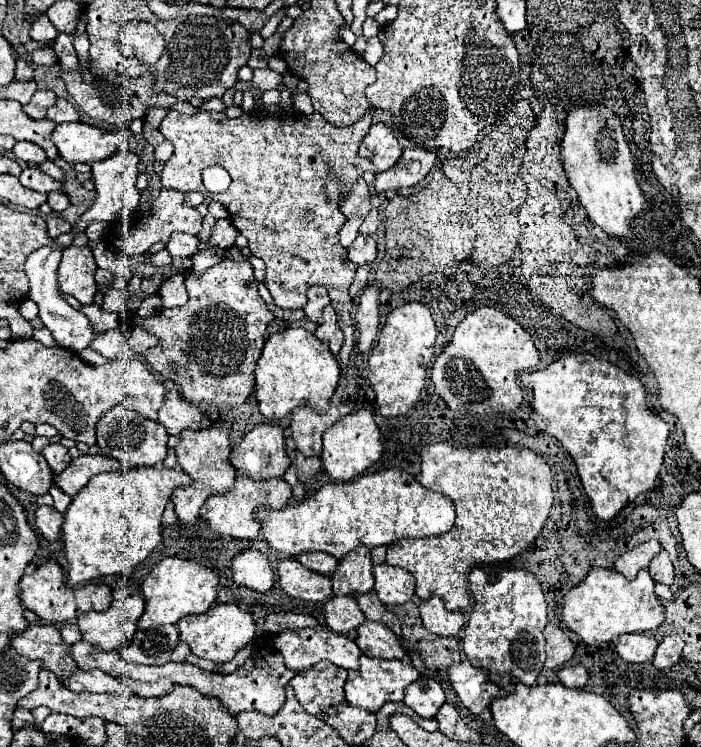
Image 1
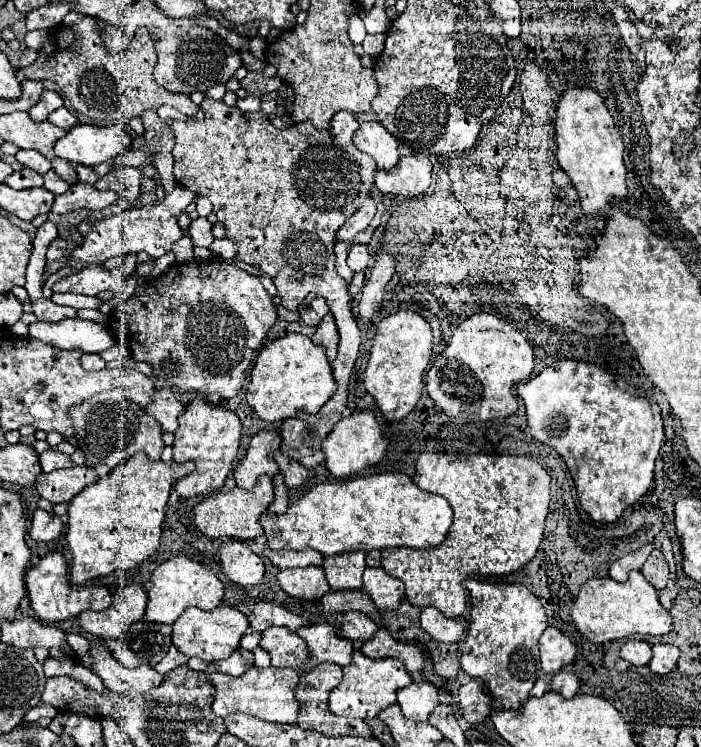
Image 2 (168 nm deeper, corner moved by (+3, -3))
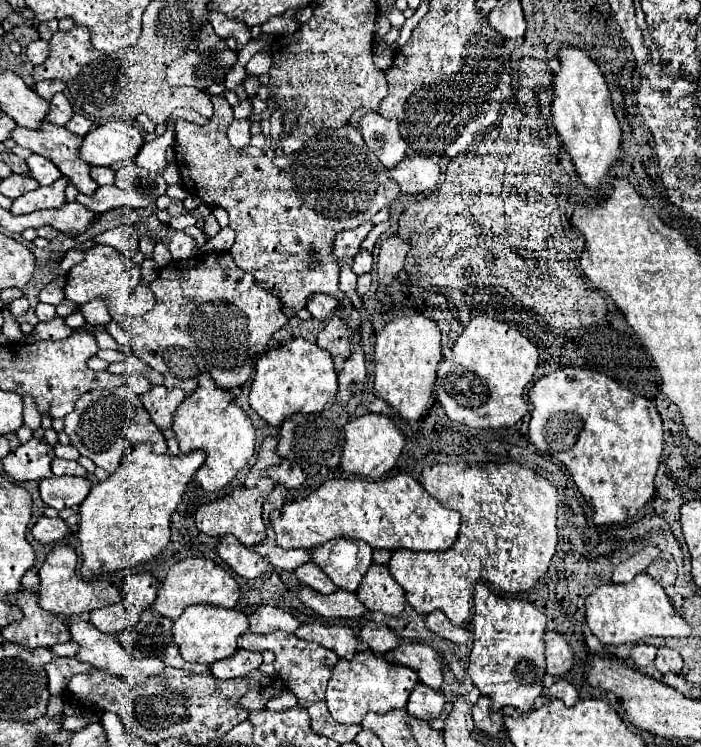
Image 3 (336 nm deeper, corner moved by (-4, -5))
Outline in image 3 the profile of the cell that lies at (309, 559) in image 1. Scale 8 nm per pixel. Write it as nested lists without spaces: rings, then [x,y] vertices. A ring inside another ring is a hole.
[[[264,538],[260,544],[252,546],[252,550],[262,554],[270,564],[274,564],[280,570],[296,570],[298,566],[312,560],[308,550],[304,550],[304,548],[286,550],[286,548],[280,548],[272,538]]]

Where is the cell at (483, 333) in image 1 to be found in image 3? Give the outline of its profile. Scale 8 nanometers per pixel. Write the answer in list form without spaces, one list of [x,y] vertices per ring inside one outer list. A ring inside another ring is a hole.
[[[488,316],[472,318],[458,336],[452,358],[438,364],[436,396],[446,416],[472,428],[514,426],[526,412],[524,388],[538,366],[536,346],[512,324]]]

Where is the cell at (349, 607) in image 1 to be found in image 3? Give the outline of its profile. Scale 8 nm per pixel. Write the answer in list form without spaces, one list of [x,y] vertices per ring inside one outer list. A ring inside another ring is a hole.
[[[368,622],[362,630],[360,630],[360,638],[370,646],[372,652],[376,654],[384,654],[392,648],[398,646],[398,636],[384,624],[376,624],[376,622]]]

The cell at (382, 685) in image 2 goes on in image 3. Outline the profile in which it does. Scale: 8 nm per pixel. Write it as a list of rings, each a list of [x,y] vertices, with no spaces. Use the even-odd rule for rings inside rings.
[[[372,650],[356,652],[352,660],[340,660],[332,670],[332,678],[326,690],[326,704],[332,718],[340,724],[360,724],[360,720],[374,710],[376,714],[386,714],[396,708],[406,708],[412,688],[418,684],[416,672],[408,666],[390,664]]]

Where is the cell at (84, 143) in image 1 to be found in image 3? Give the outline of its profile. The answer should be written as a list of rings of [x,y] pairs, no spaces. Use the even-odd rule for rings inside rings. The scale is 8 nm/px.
[[[106,122],[84,136],[78,156],[90,166],[110,166],[112,162],[136,158],[142,144],[144,138],[132,122]]]

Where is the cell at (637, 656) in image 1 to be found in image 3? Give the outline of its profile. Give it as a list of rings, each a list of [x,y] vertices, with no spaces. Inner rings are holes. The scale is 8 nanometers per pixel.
[[[636,644],[630,652],[630,658],[638,664],[638,666],[648,666],[650,662],[654,662],[656,658],[656,646],[648,646],[648,644]]]

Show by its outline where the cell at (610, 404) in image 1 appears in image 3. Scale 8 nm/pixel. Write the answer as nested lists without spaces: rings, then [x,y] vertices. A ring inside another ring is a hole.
[[[562,368],[542,376],[528,392],[532,408],[530,442],[560,460],[572,474],[584,500],[590,504],[594,524],[618,524],[634,516],[654,494],[654,476],[664,450],[662,418],[652,400],[634,394],[612,378],[586,368]]]

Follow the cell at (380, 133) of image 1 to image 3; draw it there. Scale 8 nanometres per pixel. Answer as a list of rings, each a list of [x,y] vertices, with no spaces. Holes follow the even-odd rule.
[[[368,112],[360,118],[358,128],[368,148],[386,168],[398,166],[404,160],[408,144],[400,136],[396,120],[386,120],[378,112]]]

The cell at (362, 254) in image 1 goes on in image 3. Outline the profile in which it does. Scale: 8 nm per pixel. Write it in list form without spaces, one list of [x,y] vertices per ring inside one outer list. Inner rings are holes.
[[[360,250],[352,260],[352,270],[356,274],[366,274],[372,270],[372,254],[368,250]]]

